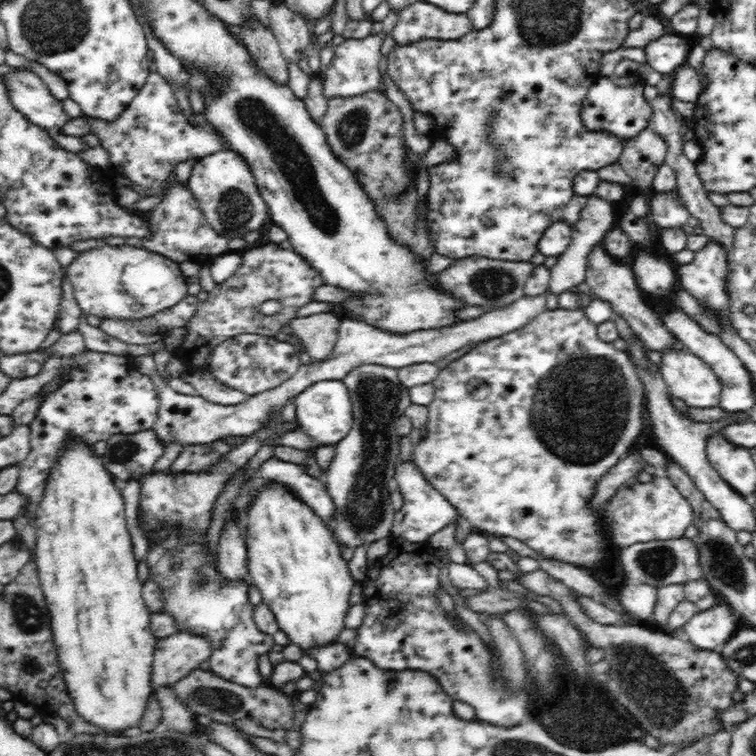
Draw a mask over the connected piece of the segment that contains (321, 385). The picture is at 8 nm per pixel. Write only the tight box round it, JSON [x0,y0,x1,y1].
[296,380,353,446]

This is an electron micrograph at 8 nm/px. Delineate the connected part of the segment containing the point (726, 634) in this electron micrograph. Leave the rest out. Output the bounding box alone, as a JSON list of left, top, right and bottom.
[683,603,741,650]

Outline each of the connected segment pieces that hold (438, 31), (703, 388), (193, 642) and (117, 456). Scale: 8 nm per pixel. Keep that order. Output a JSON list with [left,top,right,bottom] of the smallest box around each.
[[391,1,472,45],[659,347,721,409],[151,632,212,690],[100,429,164,481]]

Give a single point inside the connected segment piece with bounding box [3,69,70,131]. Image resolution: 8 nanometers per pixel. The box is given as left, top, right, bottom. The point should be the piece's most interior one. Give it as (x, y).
(28, 94)

